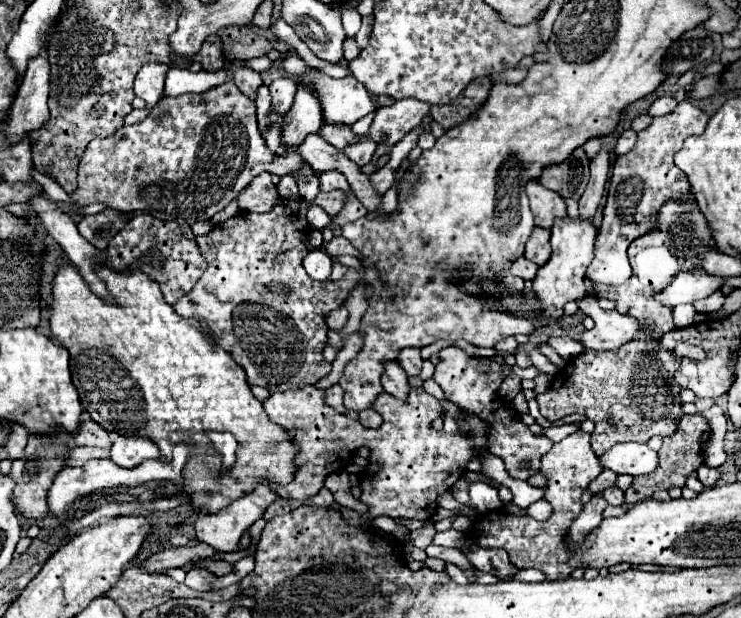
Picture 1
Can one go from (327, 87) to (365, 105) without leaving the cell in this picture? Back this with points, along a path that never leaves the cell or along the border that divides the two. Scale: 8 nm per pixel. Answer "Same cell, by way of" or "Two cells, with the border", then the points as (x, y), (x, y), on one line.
Same cell, by way of (362, 101)

